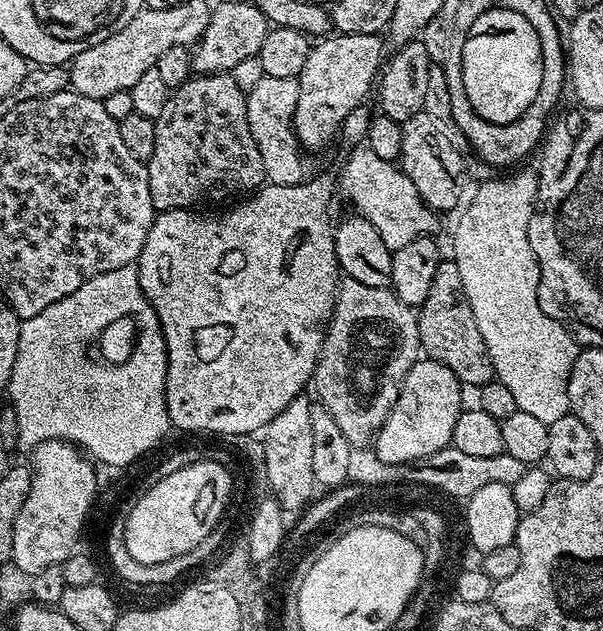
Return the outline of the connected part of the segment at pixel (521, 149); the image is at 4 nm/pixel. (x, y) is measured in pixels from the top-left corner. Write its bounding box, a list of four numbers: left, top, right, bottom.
[449,85,565,169]

